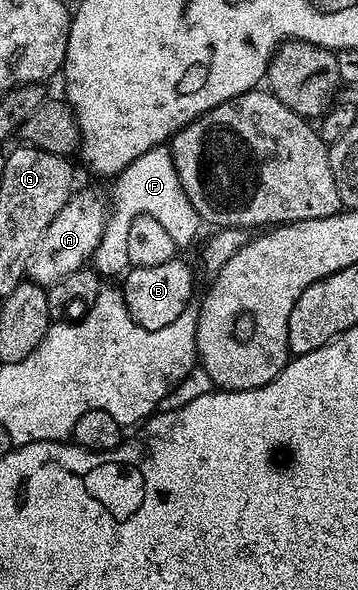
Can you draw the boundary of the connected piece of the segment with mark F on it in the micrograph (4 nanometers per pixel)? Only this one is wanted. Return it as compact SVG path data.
M166 144L145 151L129 167L125 167L114 178L115 201L113 197L113 212L108 216L107 226L103 232L101 243L95 249L93 268L104 278L122 278L129 268L129 227L133 219L138 217L155 217L165 231L173 238L177 247L187 245L199 233L201 218L199 212L189 201L181 179L177 177L177 167L171 158L170 148Z

